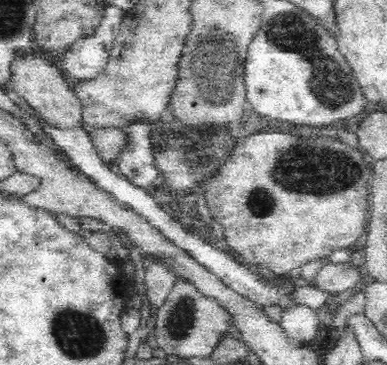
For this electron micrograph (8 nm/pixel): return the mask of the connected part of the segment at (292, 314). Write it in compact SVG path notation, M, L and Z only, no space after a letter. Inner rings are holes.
M299 303L296 307L283 310L280 325L292 342L301 344L314 339L318 333L321 313L321 311Z

